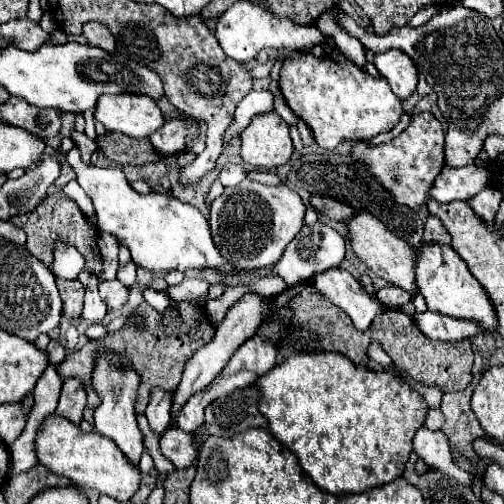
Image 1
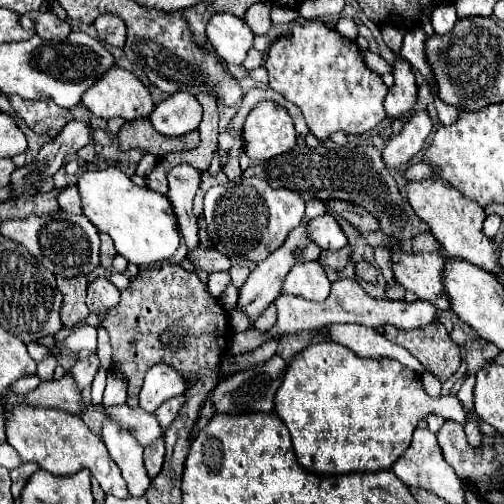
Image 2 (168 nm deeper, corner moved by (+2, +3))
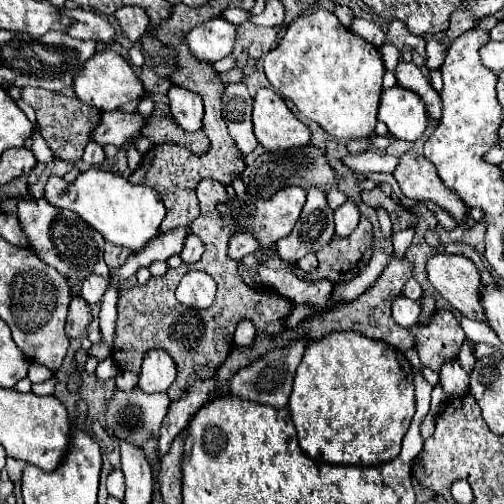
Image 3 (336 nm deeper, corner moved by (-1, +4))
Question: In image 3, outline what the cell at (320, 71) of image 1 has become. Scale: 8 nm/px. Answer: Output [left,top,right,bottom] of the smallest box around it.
[263,10,385,140]

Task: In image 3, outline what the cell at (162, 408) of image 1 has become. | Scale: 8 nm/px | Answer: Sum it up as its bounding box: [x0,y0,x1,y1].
[139,348,177,394]

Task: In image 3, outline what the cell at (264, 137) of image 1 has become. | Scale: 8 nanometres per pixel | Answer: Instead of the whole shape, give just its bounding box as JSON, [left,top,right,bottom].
[253,88,311,150]

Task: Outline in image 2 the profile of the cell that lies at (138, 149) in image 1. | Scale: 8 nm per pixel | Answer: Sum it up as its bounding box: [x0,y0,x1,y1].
[118,119,200,157]

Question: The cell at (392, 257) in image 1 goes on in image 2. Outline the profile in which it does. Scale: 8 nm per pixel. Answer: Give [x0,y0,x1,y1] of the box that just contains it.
[390,241,450,311]

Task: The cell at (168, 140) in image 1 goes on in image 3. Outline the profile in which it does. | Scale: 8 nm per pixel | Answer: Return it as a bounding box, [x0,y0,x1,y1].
[167,84,203,132]

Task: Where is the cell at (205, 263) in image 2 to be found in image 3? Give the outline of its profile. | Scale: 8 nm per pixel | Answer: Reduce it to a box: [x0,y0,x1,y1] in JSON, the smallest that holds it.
[227,234,259,262]

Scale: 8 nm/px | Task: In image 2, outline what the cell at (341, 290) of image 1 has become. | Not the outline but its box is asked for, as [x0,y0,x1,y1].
[280,261,330,301]

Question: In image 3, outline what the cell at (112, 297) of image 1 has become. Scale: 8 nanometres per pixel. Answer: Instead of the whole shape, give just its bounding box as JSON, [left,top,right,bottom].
[81,276,109,304]

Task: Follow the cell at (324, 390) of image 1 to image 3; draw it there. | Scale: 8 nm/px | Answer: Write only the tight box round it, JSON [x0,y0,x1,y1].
[289,332,415,466]

